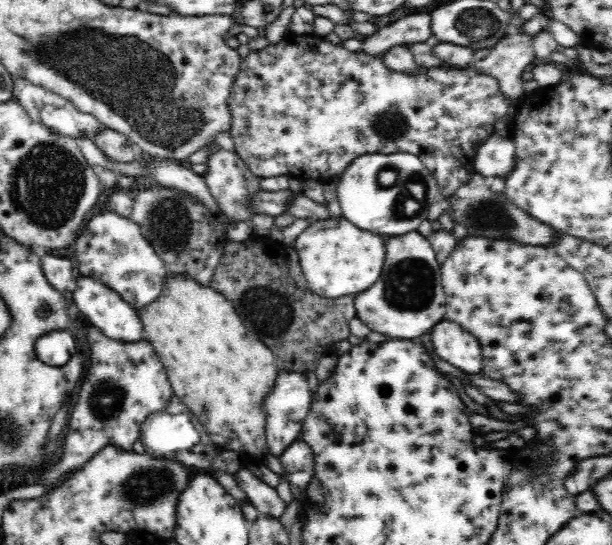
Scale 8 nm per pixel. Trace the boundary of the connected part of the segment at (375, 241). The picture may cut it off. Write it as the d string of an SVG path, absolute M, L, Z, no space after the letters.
M319 219L291 243L299 255L299 265L309 283L309 289L323 299L355 297L373 287L383 273L387 245L385 239L369 231L361 231L347 219Z

